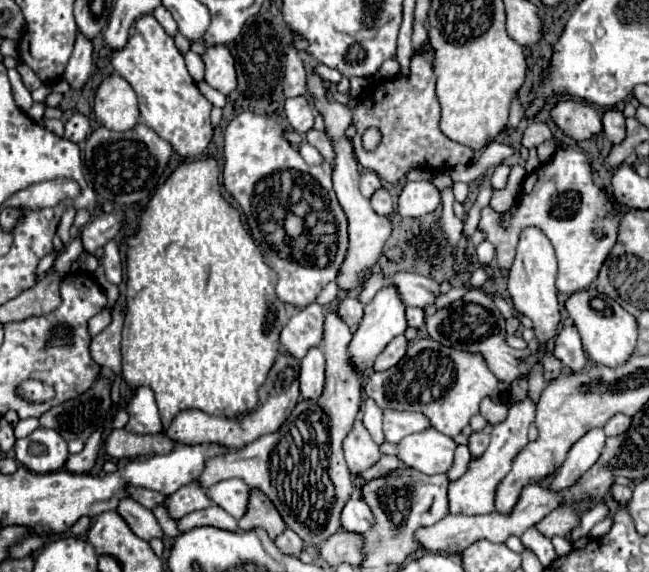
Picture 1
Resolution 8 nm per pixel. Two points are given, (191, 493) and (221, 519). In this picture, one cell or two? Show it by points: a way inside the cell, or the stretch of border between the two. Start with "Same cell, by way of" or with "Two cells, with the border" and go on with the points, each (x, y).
Two cells, with the border (179, 521), (186, 514), (213, 506), (213, 503)

